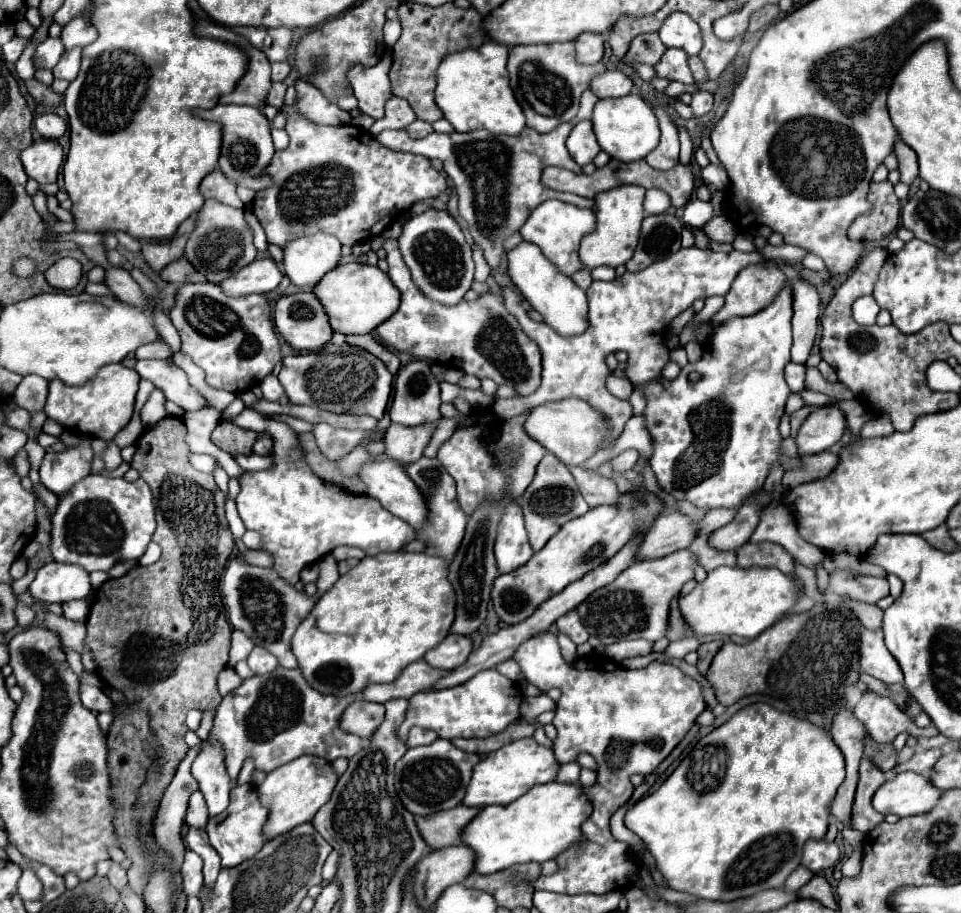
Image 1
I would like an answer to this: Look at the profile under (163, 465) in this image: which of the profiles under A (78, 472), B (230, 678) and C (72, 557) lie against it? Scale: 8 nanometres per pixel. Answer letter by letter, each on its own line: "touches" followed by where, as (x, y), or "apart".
A: apart
B: touches (216, 682)
C: touches (153, 504)

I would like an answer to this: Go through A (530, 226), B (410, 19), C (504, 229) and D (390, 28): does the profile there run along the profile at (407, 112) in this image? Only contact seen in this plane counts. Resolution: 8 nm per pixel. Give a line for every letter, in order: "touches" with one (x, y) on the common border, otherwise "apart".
A: apart
B: touches (407, 102)
C: touches (389, 129)
D: apart

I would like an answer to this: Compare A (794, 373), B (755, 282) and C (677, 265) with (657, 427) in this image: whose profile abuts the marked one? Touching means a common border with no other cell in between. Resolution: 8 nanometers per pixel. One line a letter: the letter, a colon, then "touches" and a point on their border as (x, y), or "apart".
A: touches (785, 379)
B: touches (753, 313)
C: touches (648, 380)

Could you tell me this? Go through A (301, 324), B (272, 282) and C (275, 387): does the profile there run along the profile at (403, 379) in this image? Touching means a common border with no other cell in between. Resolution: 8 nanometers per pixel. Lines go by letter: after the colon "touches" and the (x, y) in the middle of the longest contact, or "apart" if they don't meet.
A: apart
B: apart
C: apart

